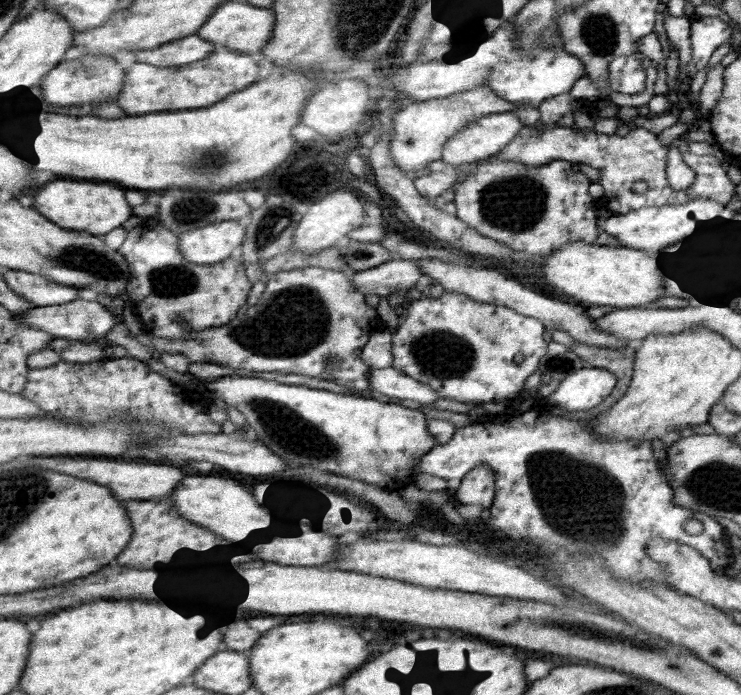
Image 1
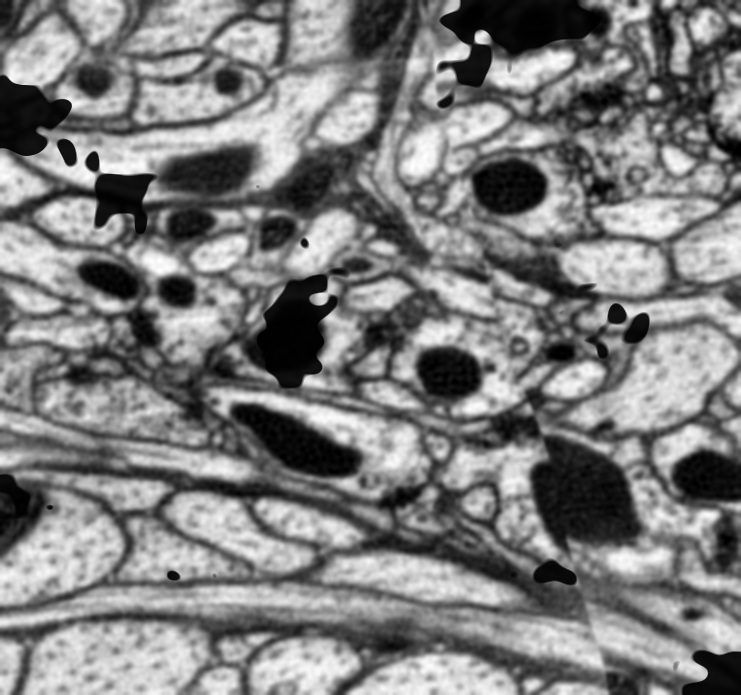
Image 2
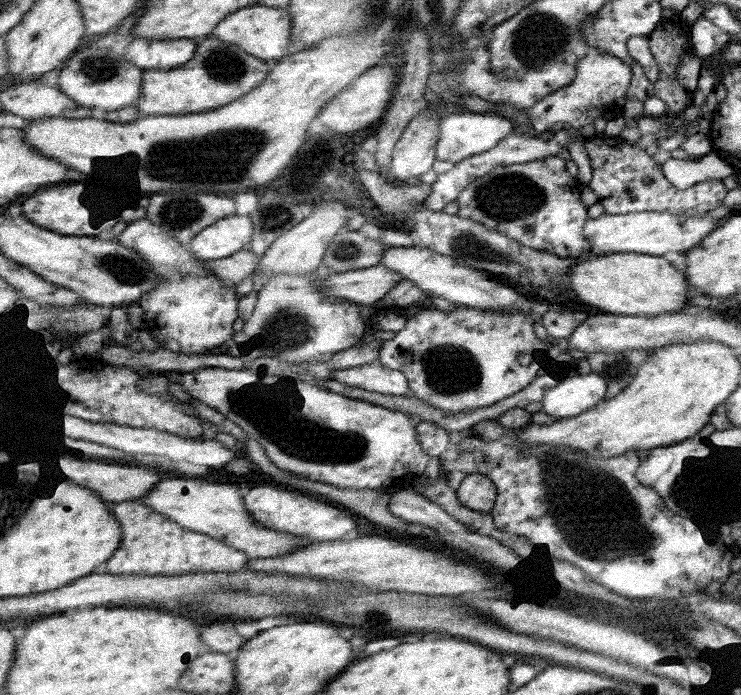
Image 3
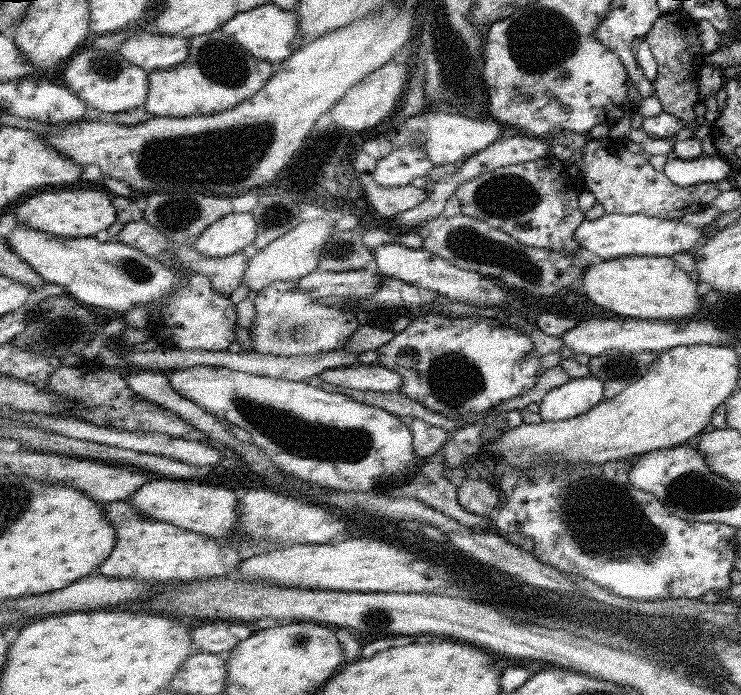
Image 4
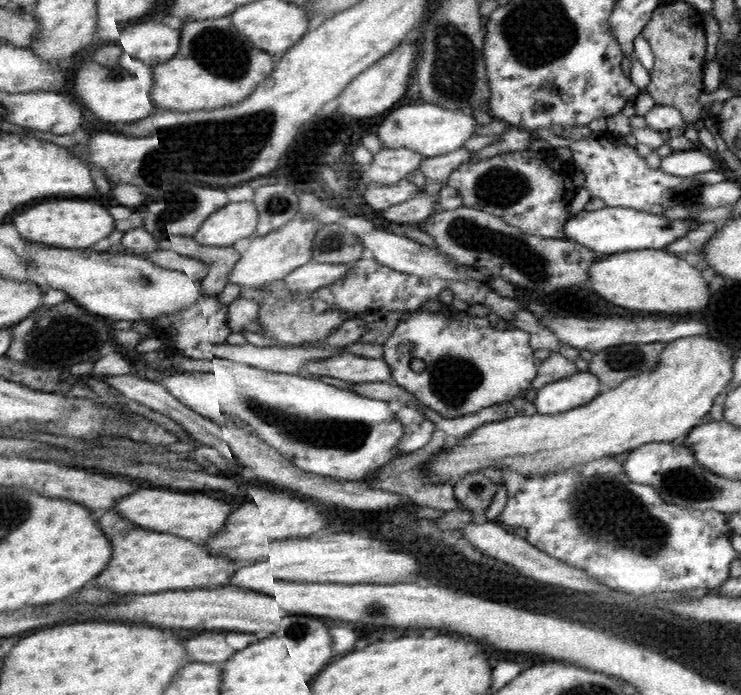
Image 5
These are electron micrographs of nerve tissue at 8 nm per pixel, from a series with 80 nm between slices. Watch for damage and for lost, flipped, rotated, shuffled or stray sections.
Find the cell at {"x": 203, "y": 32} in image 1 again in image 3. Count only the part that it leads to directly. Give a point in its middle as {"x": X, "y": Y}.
{"x": 265, "y": 32}

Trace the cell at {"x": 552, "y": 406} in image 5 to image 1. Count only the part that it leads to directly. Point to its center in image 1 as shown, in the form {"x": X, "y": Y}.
{"x": 583, "y": 390}

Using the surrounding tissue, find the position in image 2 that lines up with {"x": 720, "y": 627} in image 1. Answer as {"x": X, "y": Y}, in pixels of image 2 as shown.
{"x": 717, "y": 615}

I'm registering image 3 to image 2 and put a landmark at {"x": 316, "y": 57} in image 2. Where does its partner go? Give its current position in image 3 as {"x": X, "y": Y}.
{"x": 313, "y": 45}

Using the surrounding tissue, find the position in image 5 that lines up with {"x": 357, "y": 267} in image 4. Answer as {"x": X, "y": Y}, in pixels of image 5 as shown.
{"x": 355, "y": 258}

